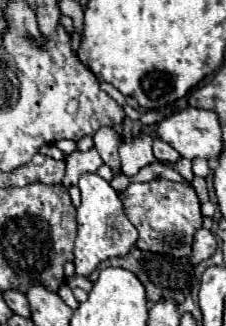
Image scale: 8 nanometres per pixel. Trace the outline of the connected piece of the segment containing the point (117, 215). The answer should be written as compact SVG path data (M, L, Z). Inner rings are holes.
M85 173L79 179L81 207L77 209L77 239L75 239L75 273L89 277L99 263L111 257L127 255L137 241L137 229L123 213L119 193L99 175Z

